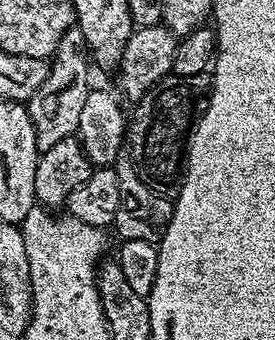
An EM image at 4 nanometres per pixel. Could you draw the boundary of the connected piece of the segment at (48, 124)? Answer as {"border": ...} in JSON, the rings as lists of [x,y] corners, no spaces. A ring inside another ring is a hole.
{"border":[[[75,26],[68,28],[63,38],[59,38],[57,51],[51,57],[49,76],[43,82],[43,86],[39,86],[33,97],[27,101],[31,126],[35,126],[38,153],[51,150],[51,146],[56,146],[63,142],[63,138],[76,133],[79,113],[87,103],[87,94],[91,90],[89,68],[91,69],[91,60],[85,49],[83,34]]]}

